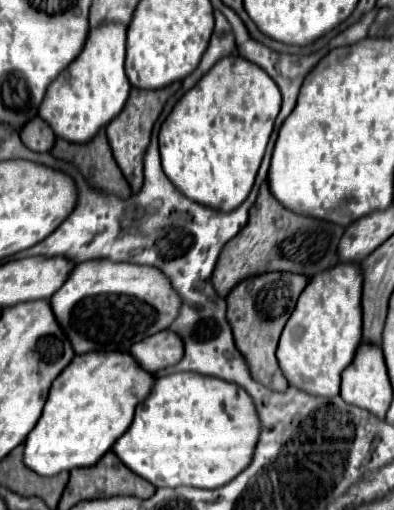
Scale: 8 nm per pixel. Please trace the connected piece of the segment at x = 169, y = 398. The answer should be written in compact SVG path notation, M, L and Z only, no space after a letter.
M175 372L157 378L151 396L137 406L131 426L113 444L113 450L121 458L121 462L129 466L129 470L149 480L157 488L219 488L231 482L239 472L243 472L251 464L259 434L261 422L255 404L245 388L215 376Z

